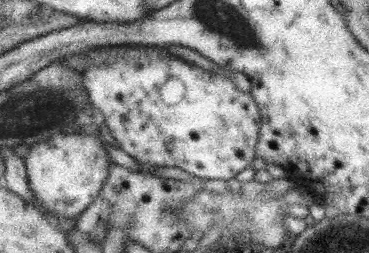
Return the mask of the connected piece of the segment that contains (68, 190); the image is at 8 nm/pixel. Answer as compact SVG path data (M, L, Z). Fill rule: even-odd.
M78 131L55 134L29 145L28 152L23 157L26 183L30 194L38 199L41 210L46 209L53 218L60 220L76 217L88 204L92 204L110 168L110 158L104 147L108 143L115 146L105 132Z

